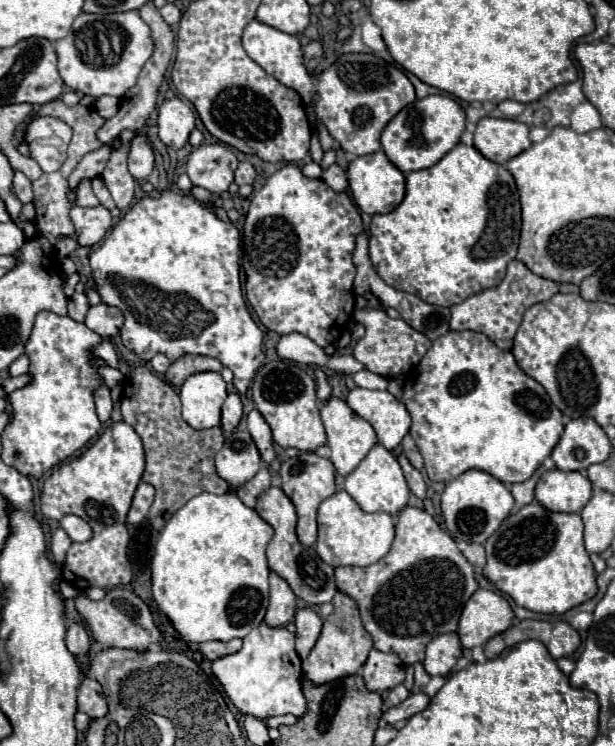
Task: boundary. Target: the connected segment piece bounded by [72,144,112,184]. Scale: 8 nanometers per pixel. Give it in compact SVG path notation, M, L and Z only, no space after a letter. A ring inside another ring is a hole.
M104 144L102 148L86 154L82 158L82 162L76 166L76 170L72 172L72 184L78 184L82 178L96 178L102 174L102 170L106 168L108 160L112 154L112 146Z

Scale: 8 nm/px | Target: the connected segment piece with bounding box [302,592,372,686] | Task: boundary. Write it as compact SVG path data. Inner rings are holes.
M336 592L332 604L334 604L334 610L324 620L324 626L322 626L318 642L314 644L314 648L308 654L308 658L302 660L304 678L310 680L316 686L356 674L364 666L364 662L368 658L368 652L372 650L372 636L362 626L356 602L350 596L346 596L342 592Z

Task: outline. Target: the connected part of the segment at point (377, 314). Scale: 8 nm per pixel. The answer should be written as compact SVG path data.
M374 308L354 310L354 320L364 324L364 328L366 328L364 338L358 340L356 346L354 346L354 358L358 362L362 362L366 370L370 370L370 372L374 372L378 376L384 376L384 378L394 378L400 372L412 370L422 360L422 356L428 352L428 348L432 344L422 332L408 326L402 318L392 320L380 308L376 308L376 310Z

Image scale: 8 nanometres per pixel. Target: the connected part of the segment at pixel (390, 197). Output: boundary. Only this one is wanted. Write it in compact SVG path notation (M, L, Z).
M382 150L368 156L358 156L356 160L352 160L348 166L348 184L350 184L350 192L356 206L366 214L392 212L402 202L406 192L404 174L398 168L394 168L394 164L390 164L390 160L386 158Z

